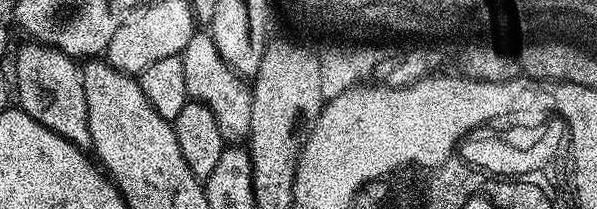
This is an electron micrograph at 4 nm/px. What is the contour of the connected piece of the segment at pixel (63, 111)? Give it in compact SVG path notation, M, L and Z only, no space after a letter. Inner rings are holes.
M26 42L16 56L16 88L19 107L26 114L56 132L74 146L83 148L91 145L88 124L88 100L84 100L84 84L79 63L69 54L43 46L41 43Z

